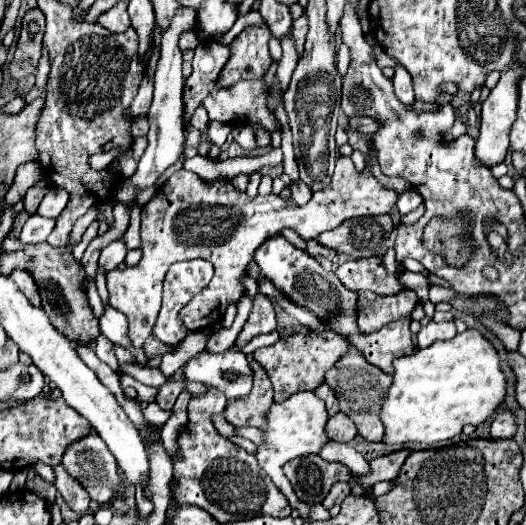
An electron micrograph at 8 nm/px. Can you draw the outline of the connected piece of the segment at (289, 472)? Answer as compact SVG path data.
M318 454L300 456L286 462L284 474L290 480L296 496L306 504L322 502L332 484L350 480L350 470L344 464L326 462Z

